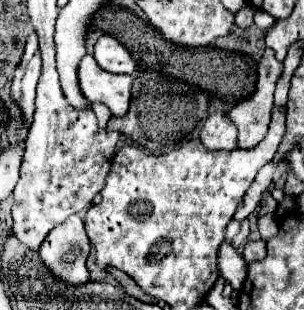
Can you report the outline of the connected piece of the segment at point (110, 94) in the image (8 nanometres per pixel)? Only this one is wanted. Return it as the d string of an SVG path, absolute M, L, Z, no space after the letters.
M91 54L79 64L81 92L89 102L105 104L113 116L125 116L131 102L133 80L133 74L111 74L101 70Z

